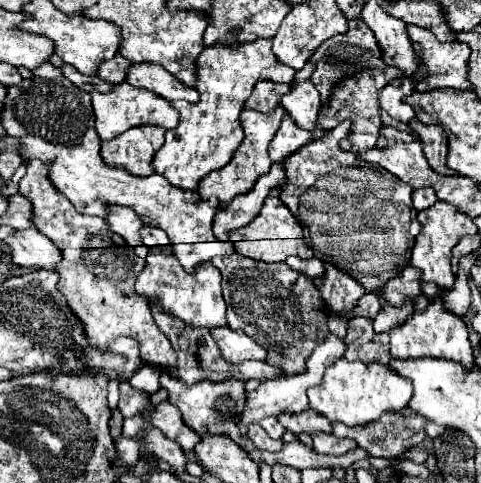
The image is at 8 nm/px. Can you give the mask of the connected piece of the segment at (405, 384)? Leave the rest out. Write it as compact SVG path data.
M339 358L333 366L327 368L323 382L307 390L307 396L309 396L309 406L315 412L323 414L331 422L339 420L355 428L355 426L365 426L369 422L375 422L387 412L407 408L413 396L413 384L411 380L399 376L389 366L365 366L359 360L349 362L345 358Z

